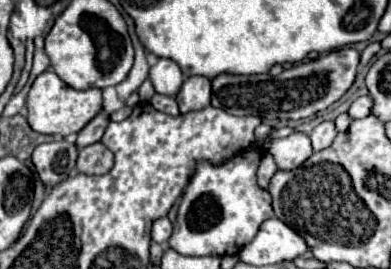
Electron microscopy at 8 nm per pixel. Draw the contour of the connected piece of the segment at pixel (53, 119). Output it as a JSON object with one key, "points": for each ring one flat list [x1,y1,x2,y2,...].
{"points":[[44,71,32,83,28,99,26,99,26,107,28,107,28,123,34,131,68,137,72,133,78,133,92,117,96,117,100,113,102,91,100,89,76,91,76,89,68,87,56,73]]}

